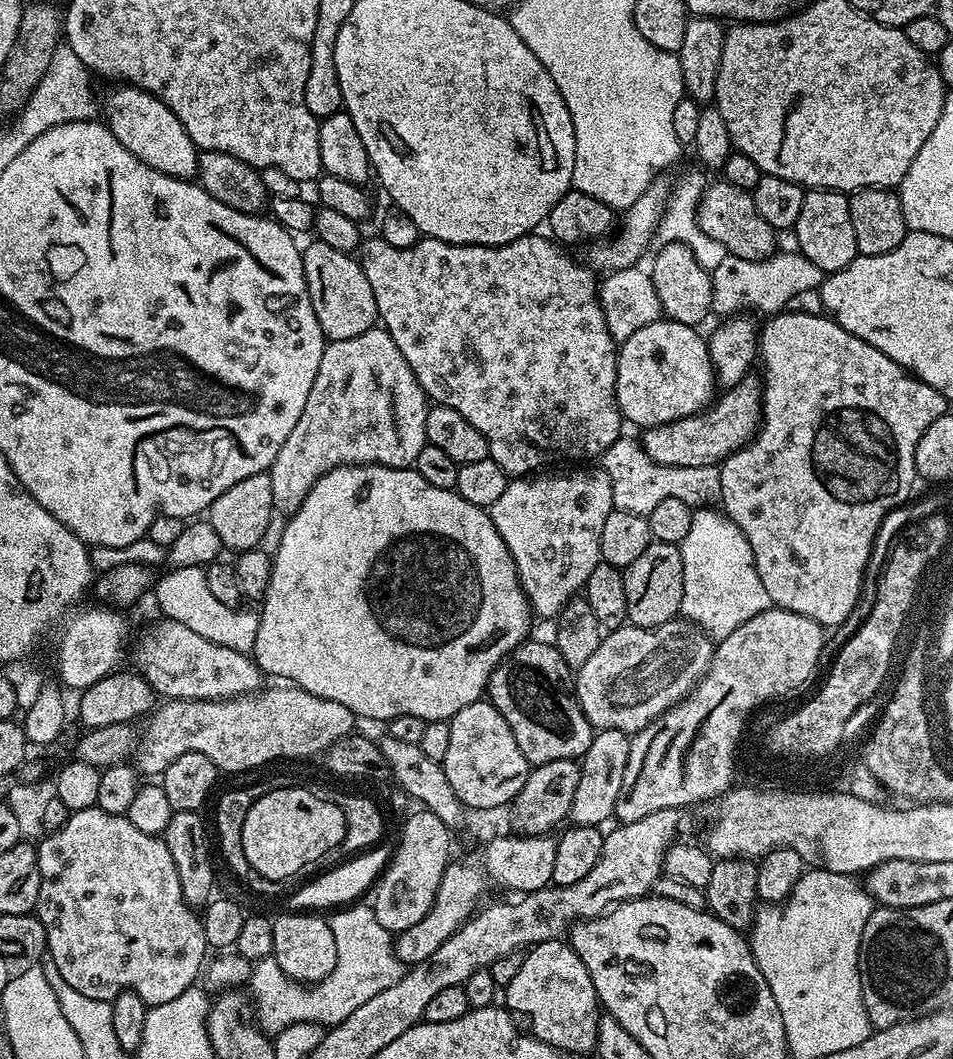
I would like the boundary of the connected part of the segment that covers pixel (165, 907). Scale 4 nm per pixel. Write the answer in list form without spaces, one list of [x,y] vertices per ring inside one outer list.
[[[94,807],[71,813],[64,825],[57,828],[55,832],[47,833],[40,842],[41,844],[38,844],[36,848],[38,870],[40,871],[40,889],[34,914],[46,930],[47,955],[50,960],[52,956],[52,964],[56,967],[55,975],[64,980],[66,986],[78,990],[78,994],[86,994],[86,998],[91,1000],[107,1000],[109,1002],[120,992],[129,991],[138,994],[138,998],[142,998],[145,1004],[155,1006],[178,998],[178,994],[182,994],[197,983],[196,975],[199,977],[205,967],[204,952],[209,951],[209,946],[202,934],[202,922],[197,909],[191,908],[184,901],[178,870],[174,866],[174,858],[170,858],[170,850],[165,846],[160,836],[142,834],[142,830],[138,830],[138,826],[134,826],[128,821],[127,815],[106,814],[102,809]]]

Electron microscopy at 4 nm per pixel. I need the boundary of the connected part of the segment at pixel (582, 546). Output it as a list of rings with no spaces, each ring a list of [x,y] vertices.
[[[600,466],[585,468],[588,468],[585,472],[568,472],[565,476],[536,474],[531,478],[509,479],[506,490],[502,490],[502,498],[498,498],[498,502],[494,502],[490,509],[494,526],[516,563],[516,572],[520,575],[520,589],[537,617],[559,617],[568,601],[583,589],[586,578],[590,578],[590,570],[602,563],[602,525],[614,511],[610,474],[606,474]]]

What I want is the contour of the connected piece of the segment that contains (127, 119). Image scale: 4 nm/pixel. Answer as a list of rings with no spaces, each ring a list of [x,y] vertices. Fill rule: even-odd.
[[[116,86],[108,96],[108,101],[102,104],[102,120],[108,129],[146,166],[158,170],[167,176],[173,176],[179,180],[192,180],[196,174],[196,157],[198,149],[186,134],[182,122],[174,118],[174,114],[161,100],[141,88],[131,86]]]

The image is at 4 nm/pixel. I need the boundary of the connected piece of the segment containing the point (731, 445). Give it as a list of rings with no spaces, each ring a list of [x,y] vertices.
[[[756,374],[744,376],[742,382],[738,382],[723,394],[725,396],[720,401],[717,399],[715,403],[705,408],[702,412],[696,412],[694,415],[687,416],[681,420],[660,424],[656,428],[643,429],[642,443],[648,457],[662,466],[686,466],[687,468],[693,468],[694,466],[716,466],[727,456],[733,456],[739,448],[747,446],[755,437],[760,427],[762,415],[761,377]]]

